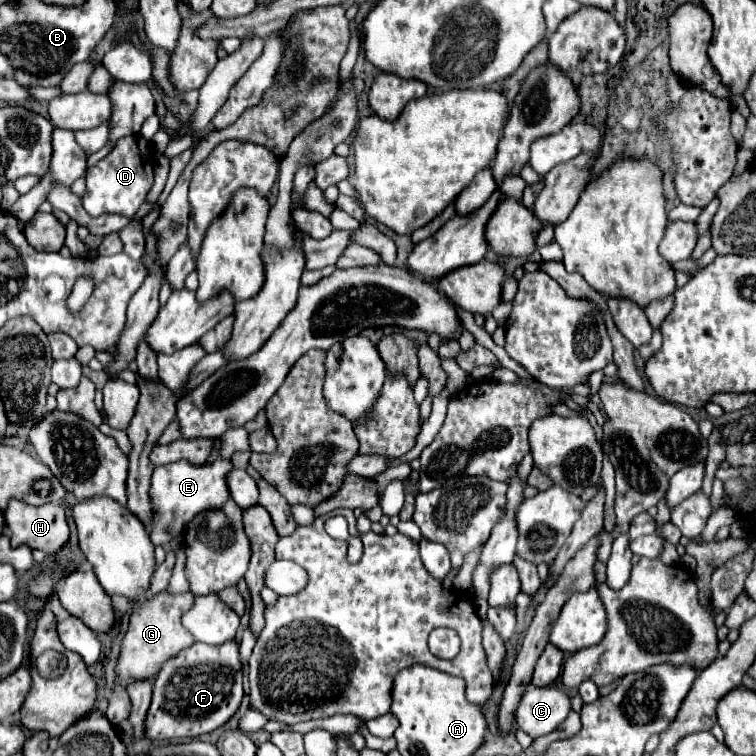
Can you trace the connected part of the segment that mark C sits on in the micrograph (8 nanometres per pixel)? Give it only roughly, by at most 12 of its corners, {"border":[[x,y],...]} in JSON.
{"border":[[529,688],[517,726],[531,738],[561,726],[569,696],[555,688]]}

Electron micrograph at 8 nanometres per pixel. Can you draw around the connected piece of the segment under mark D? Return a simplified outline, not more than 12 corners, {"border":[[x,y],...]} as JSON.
{"border":[[139,134],[87,170],[89,216],[133,218],[153,184]]}

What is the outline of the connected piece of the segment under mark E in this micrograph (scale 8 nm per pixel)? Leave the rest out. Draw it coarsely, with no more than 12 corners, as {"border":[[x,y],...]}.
{"border":[[231,460],[155,466],[151,540],[229,500]]}

